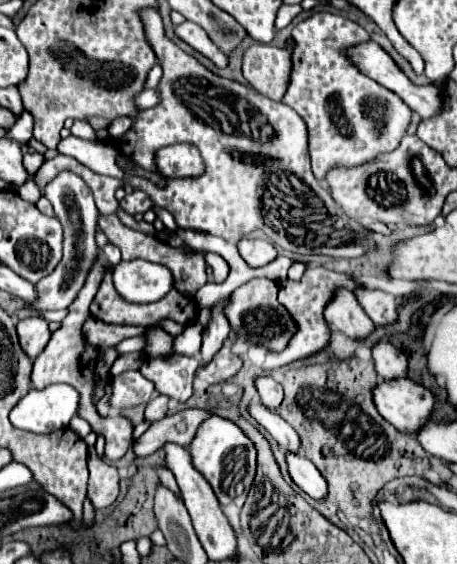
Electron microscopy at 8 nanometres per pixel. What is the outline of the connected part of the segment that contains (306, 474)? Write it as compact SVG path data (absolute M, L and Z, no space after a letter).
M286 453L286 465L288 465L288 473L292 477L292 481L310 497L314 499L324 499L324 491L326 491L326 483L324 477L320 475L320 471L310 463L310 459L306 459L304 455L298 453Z

